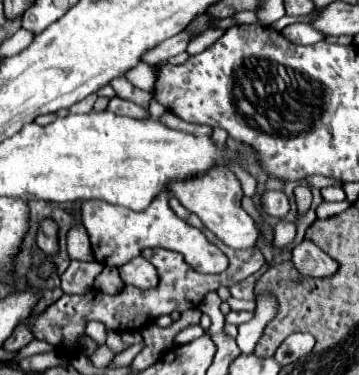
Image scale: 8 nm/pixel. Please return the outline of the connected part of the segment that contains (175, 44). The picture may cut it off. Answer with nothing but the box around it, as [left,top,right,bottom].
[144,30,194,66]

